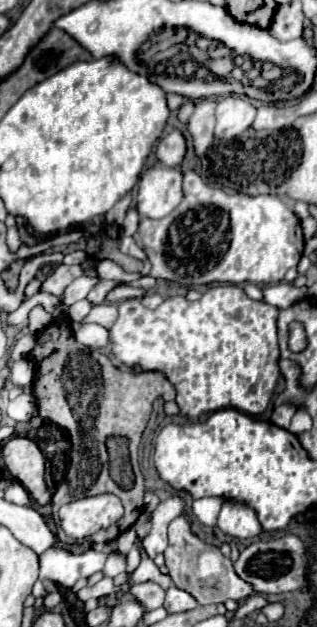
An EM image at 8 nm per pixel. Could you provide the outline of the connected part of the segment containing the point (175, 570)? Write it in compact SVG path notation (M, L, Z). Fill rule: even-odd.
M183 515L175 517L169 523L169 547L165 549L165 565L169 569L169 575L171 575L173 583L179 589L191 593L197 599L197 603L201 603L201 605L223 603L227 599L243 601L245 597L249 597L253 593L251 585L245 583L243 579L239 579L237 573L233 571L231 559L223 557L219 547L209 545L203 539L195 537Z

